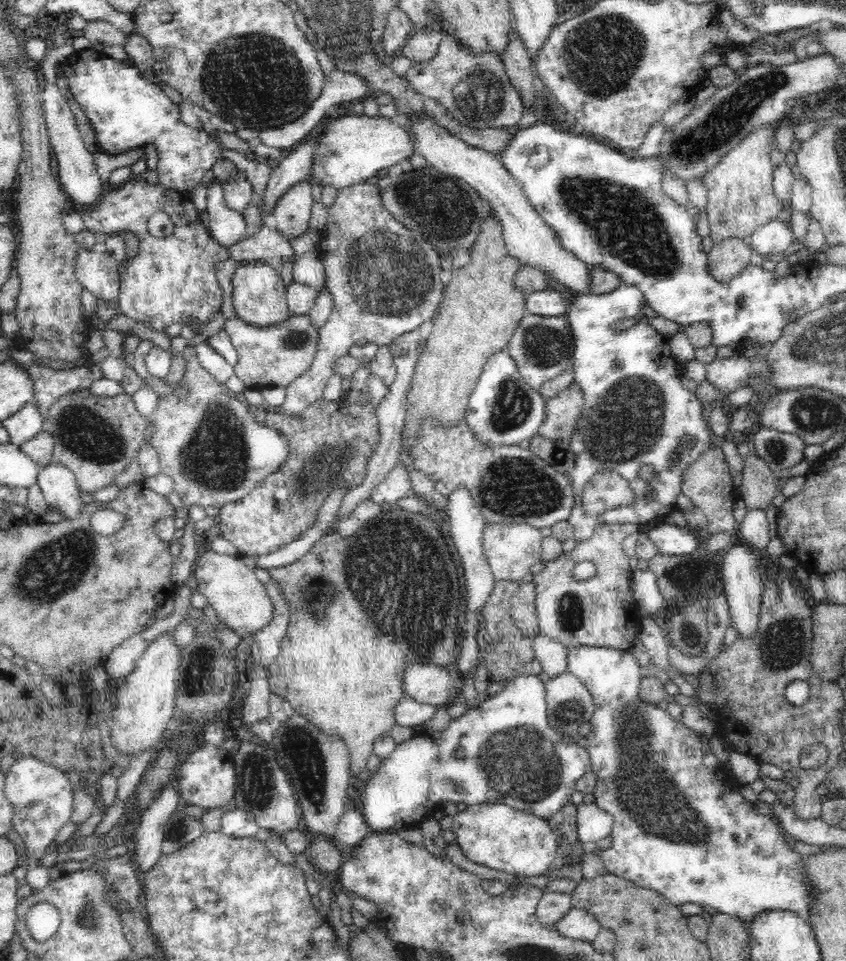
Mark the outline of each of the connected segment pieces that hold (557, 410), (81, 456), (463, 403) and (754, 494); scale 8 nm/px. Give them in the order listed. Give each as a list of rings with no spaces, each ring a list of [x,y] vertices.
[[[572,381],[556,398],[545,401],[545,418],[537,433],[550,440],[563,439],[575,433],[584,406],[584,393]]]
[[[92,388],[66,392],[50,408],[44,409],[43,430],[54,437],[54,460],[75,474],[80,491],[95,492],[113,485],[136,459],[144,442],[148,422],[135,407],[133,395],[96,396]]]
[[[484,218],[478,240],[469,248],[472,262],[459,269],[452,270],[452,278],[445,286],[444,306],[432,318],[431,333],[422,346],[416,363],[412,382],[407,394],[408,408],[405,427],[402,431],[402,448],[410,458],[412,444],[416,442],[416,432],[420,430],[421,420],[426,416],[434,416],[447,426],[453,426],[460,418],[465,418],[469,396],[484,370],[486,361],[492,354],[507,348],[508,341],[514,334],[520,319],[525,313],[524,291],[515,286],[514,278],[522,268],[520,259],[507,254],[507,246],[503,239],[501,222],[498,218]]]
[[[747,455],[743,462],[742,486],[737,494],[747,510],[766,510],[773,504],[776,491],[780,490],[775,474],[763,458]]]

